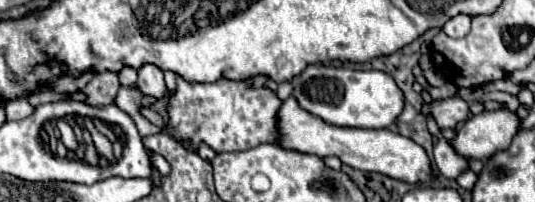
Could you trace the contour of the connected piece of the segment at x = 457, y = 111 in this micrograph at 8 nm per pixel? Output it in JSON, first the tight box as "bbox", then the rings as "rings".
{"bbox":[423,96,469,128],"rings":[[[451,96],[447,100],[441,102],[433,102],[433,104],[425,104],[423,108],[425,114],[433,114],[433,118],[437,120],[439,128],[455,128],[459,122],[467,120],[469,116],[469,104],[459,98],[459,96]]]}

